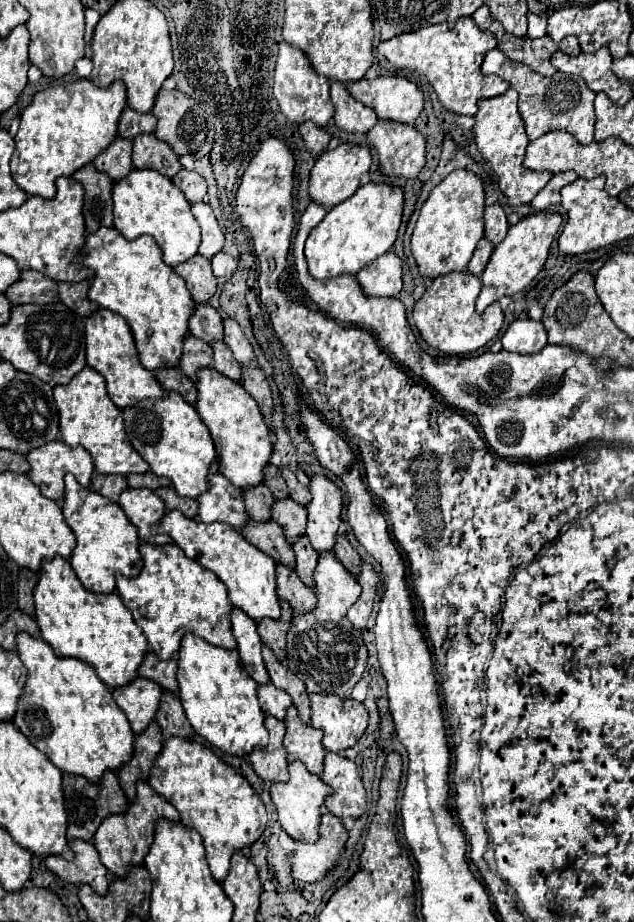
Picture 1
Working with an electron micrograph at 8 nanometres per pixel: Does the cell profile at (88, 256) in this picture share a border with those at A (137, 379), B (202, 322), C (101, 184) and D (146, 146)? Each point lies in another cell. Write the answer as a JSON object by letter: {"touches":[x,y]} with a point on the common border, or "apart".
{"A":{"touches":[131,335]},"B":{"touches":[189,318]},"C":{"touches":[98,227]},"D":"apart"}

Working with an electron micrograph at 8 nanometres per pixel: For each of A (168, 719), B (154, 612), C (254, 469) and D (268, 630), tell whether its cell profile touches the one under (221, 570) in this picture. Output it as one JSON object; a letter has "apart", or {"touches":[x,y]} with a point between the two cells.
{"A":"apart","B":{"touches":[207,569]},"C":"apart","D":{"touches":[273,618]}}

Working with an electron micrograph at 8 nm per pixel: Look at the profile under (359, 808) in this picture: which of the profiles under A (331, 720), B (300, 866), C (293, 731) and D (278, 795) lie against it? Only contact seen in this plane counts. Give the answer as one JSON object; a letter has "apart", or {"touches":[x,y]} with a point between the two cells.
{"A":{"touches":[334,751]},"B":{"touches":[332,813]},"C":{"touches":[322,762]},"D":{"touches":[328,786]}}

